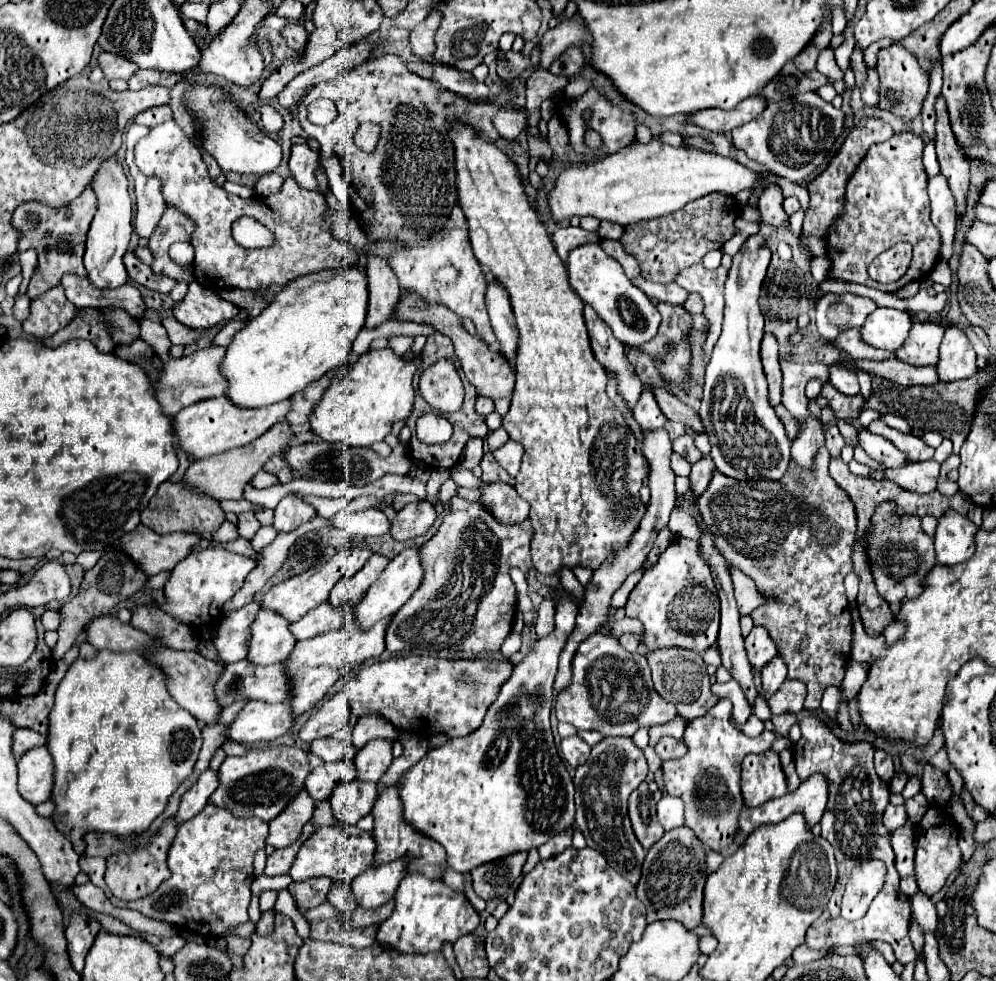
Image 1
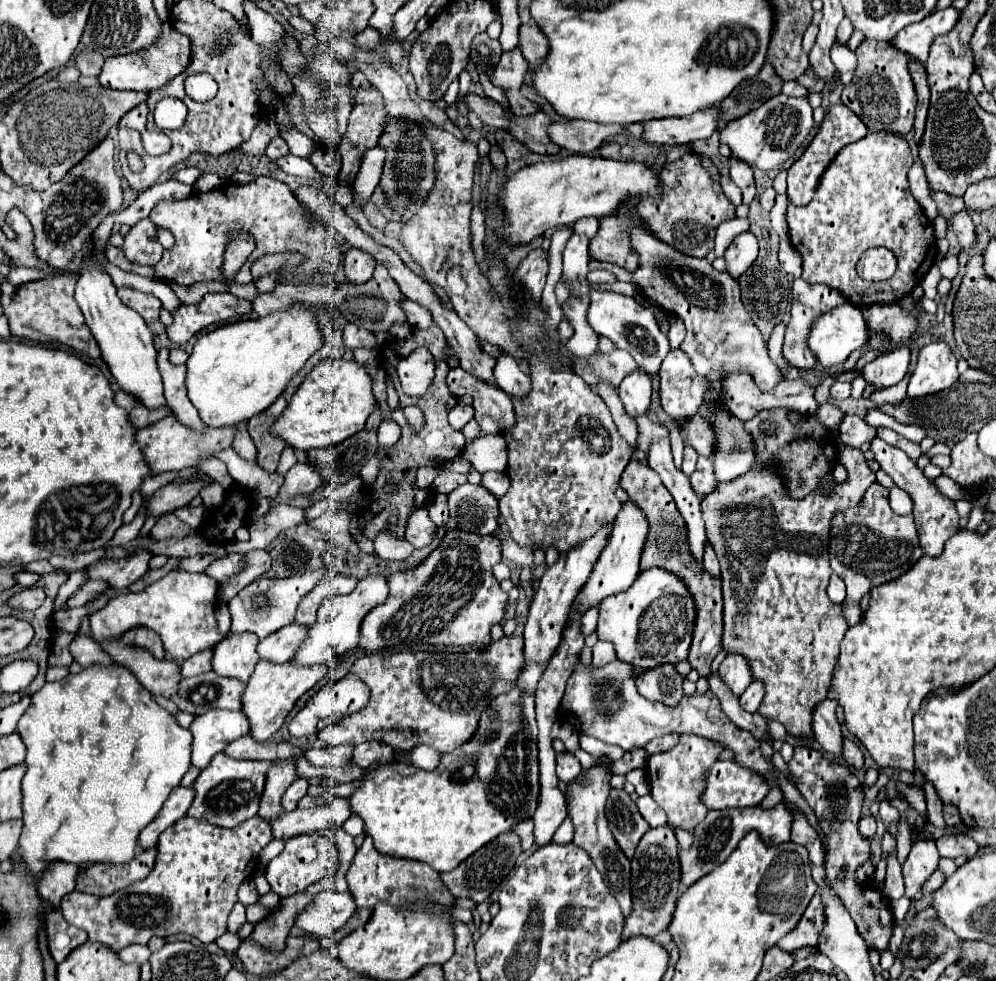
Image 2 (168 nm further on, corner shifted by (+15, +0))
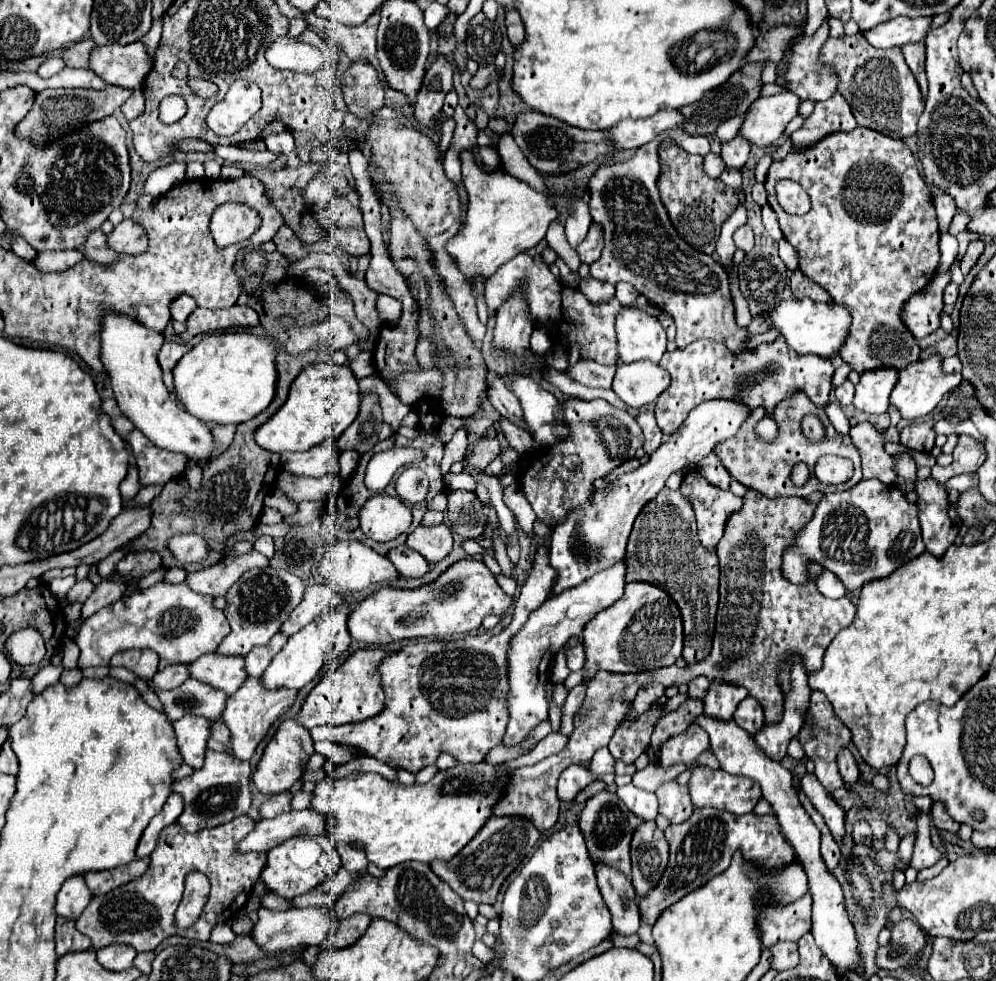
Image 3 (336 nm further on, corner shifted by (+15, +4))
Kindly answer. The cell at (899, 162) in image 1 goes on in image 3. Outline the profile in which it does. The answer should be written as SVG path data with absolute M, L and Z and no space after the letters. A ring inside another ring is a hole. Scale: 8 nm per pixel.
M861 126L853 132L831 134L813 146L813 150L801 150L801 154L793 154L791 150L783 162L773 162L765 188L785 240L799 252L799 270L823 286L835 302L849 306L853 314L853 326L841 350L841 358L859 374L881 366L901 370L909 362L919 360L921 348L899 320L899 310L913 292L921 290L933 278L939 262L939 230L931 192L915 166L909 146L903 140ZM781 180L799 182L805 188L811 198L811 210L807 214L793 216L779 206L773 194Z

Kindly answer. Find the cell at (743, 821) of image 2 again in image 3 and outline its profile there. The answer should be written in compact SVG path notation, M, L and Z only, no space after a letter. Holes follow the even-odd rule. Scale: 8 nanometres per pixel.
M697 808L687 822L671 824L665 830L665 838L671 846L669 866L663 872L663 878L657 884L657 888L649 892L649 898L641 898L641 902L639 902L641 916L649 924L655 924L655 920L661 916L661 912L665 908L669 908L671 904L681 900L685 894L703 886L715 874L723 872L729 866L735 850L743 850L745 858L759 862L765 868L783 866L795 858L795 852L793 852L791 844L783 838L779 822L773 814L757 816L757 814L749 812L749 814L737 816L727 810Z

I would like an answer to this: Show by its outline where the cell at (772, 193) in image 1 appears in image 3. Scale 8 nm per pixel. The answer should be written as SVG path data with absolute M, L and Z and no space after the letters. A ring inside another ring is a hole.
M733 138L727 144L721 144L721 158L727 164L727 168L741 170L749 158L749 144L743 138Z

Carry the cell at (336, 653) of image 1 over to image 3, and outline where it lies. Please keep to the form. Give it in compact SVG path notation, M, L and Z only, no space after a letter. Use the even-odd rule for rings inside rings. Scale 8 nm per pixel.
M247 678L245 684L241 686L241 690L237 690L237 694L231 694L227 700L227 708L221 716L221 720L227 724L227 728L231 730L231 746L233 746L233 756L241 758L241 760L249 760L257 748L257 744L265 738L267 730L271 728L271 724L283 716L295 702L297 698L297 690L269 690L263 686L261 678Z

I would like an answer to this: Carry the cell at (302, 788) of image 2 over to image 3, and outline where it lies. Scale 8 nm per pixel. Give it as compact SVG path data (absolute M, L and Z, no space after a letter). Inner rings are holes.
M289 790L267 798L261 804L261 816L263 818L275 818L275 816L279 816L283 812L289 812L291 810L291 798L293 798L293 794Z

